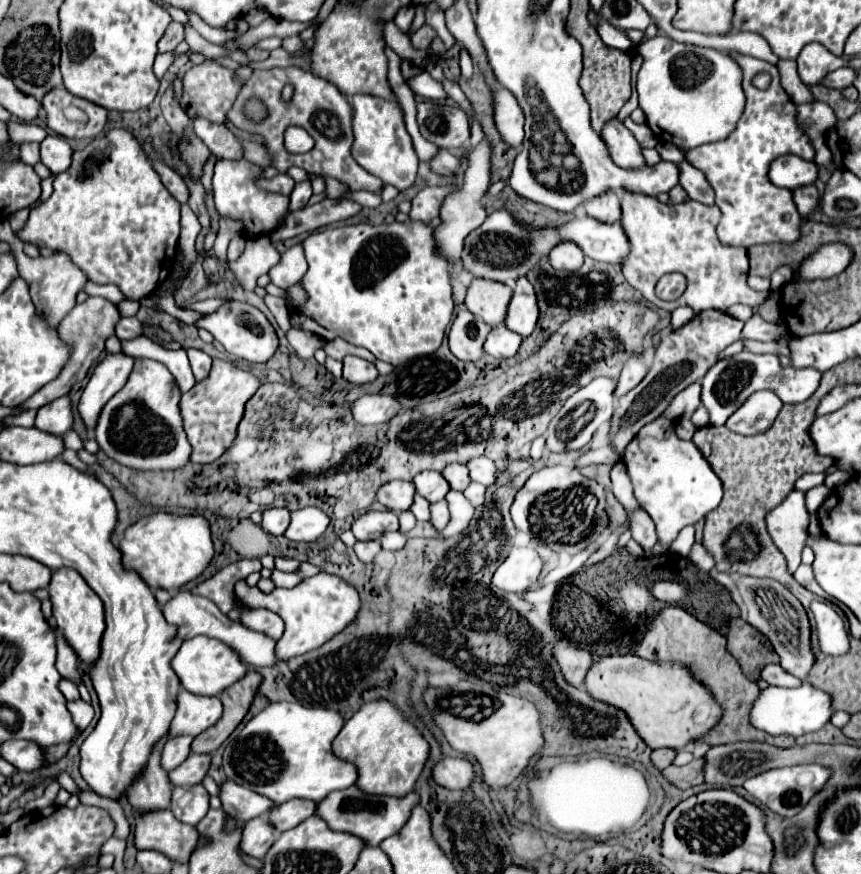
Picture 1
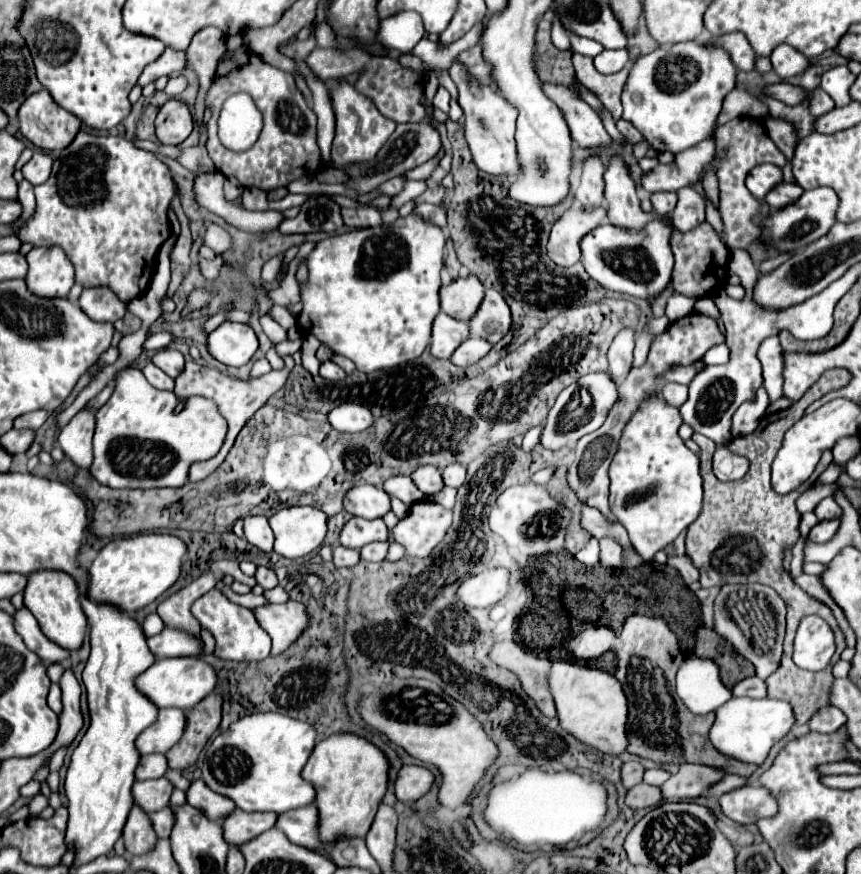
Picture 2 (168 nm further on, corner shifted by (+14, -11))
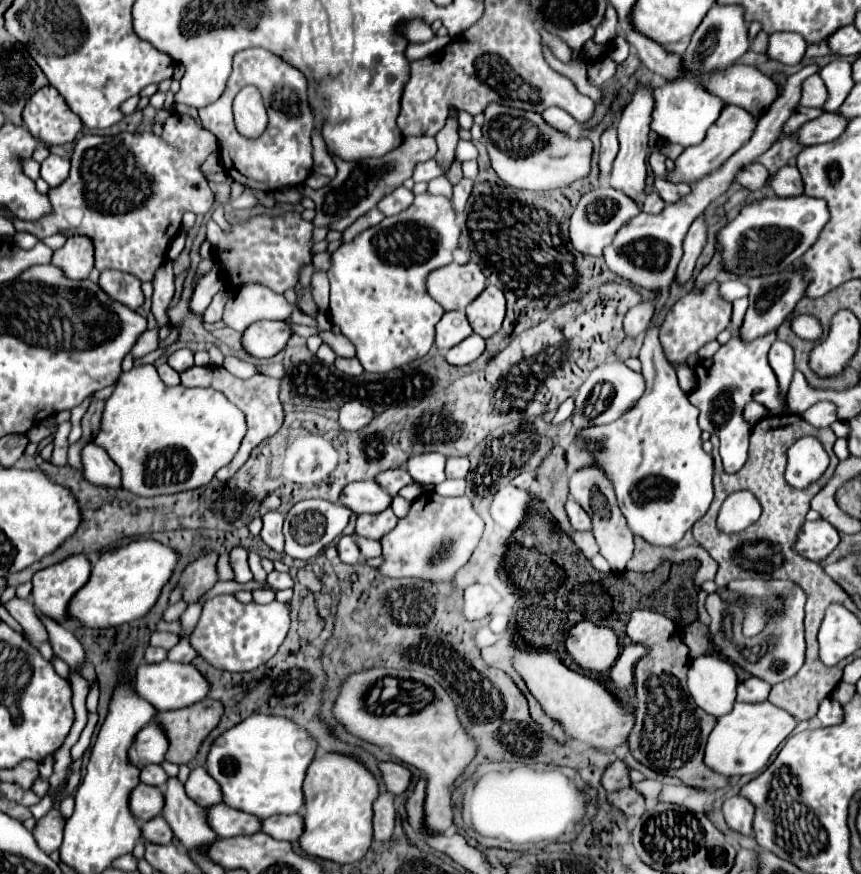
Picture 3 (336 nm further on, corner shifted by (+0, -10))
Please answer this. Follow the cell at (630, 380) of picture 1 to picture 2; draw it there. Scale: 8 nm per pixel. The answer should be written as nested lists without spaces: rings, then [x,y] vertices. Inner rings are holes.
[[[624,327],[614,337],[610,349],[608,349],[608,361],[610,361],[610,373],[614,375],[616,383],[620,383],[632,369],[632,349],[634,349],[634,337],[636,331],[632,327]]]

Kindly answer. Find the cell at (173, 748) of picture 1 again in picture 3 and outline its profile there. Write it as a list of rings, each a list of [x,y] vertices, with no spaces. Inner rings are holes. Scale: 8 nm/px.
[[[152,764],[152,766],[144,766],[144,768],[142,768],[140,780],[142,780],[144,784],[164,788],[164,782],[168,782],[168,774],[164,772],[164,768],[162,768],[160,764]]]

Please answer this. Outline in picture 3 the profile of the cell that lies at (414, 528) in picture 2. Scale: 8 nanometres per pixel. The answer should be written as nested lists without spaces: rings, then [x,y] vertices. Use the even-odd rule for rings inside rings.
[[[424,492],[414,500],[406,518],[388,532],[382,542],[386,562],[380,572],[390,578],[424,578],[432,582],[452,582],[454,572],[464,566],[482,534],[482,520],[466,496],[444,498],[436,492]]]

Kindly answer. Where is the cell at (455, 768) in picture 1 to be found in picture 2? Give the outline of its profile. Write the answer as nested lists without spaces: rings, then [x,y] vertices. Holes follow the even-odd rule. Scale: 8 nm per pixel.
[[[402,765],[394,783],[396,799],[402,803],[416,801],[430,789],[432,781],[434,781],[434,775],[428,769],[416,767],[416,765]]]

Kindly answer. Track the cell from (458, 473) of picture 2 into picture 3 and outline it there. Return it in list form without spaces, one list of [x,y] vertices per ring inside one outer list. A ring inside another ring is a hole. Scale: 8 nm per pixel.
[[[448,458],[448,462],[446,462],[448,478],[466,478],[468,472],[470,472],[468,458]]]

